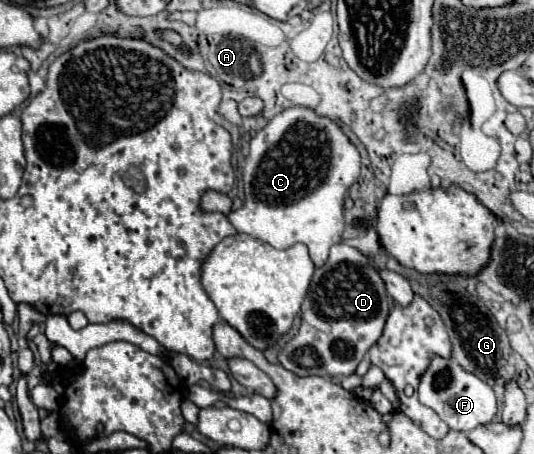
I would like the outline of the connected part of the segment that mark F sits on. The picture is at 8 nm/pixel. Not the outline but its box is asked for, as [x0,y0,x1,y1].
[417,355,497,435]

